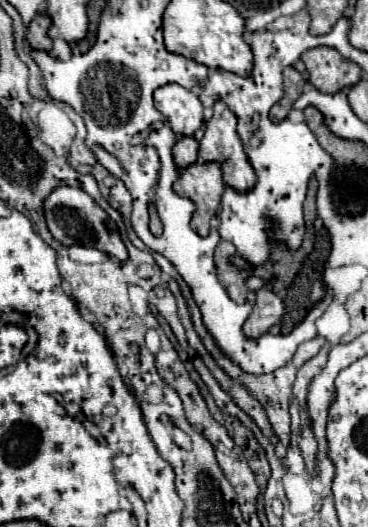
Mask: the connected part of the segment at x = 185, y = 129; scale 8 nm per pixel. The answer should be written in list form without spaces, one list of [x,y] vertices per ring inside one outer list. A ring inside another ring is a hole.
[[[169,83],[153,93],[155,107],[167,117],[171,129],[177,135],[195,135],[203,125],[203,105],[189,89]]]

